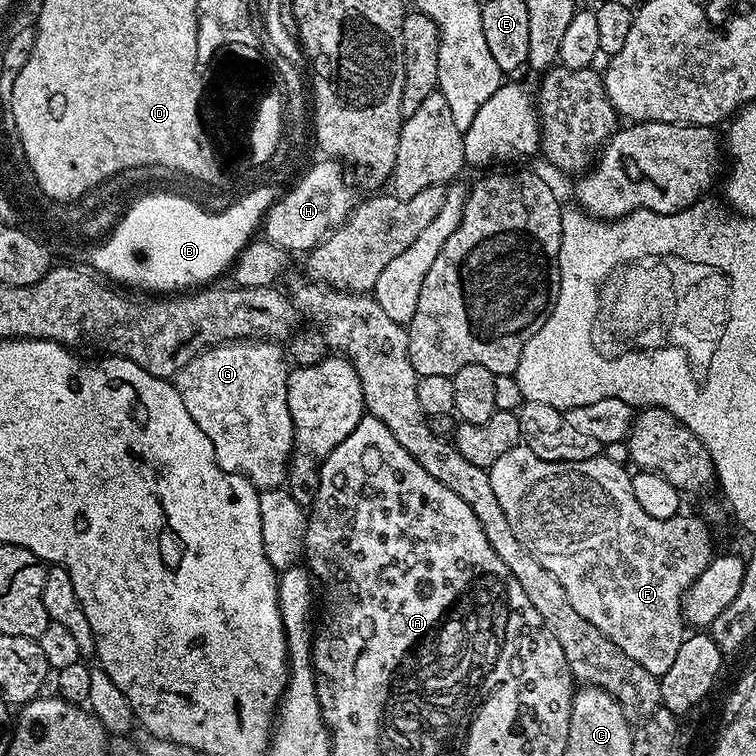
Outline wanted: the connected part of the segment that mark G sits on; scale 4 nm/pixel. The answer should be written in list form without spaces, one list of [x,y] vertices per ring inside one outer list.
[[[257,338],[215,344],[213,348],[186,362],[186,366],[178,368],[174,377],[176,389],[190,414],[190,420],[198,422],[202,434],[210,438],[210,446],[214,446],[214,458],[218,466],[246,477],[257,490],[281,487],[288,475],[288,462],[292,459],[294,442],[294,426],[290,418],[290,406],[286,402],[289,371],[285,349],[279,343]]]

